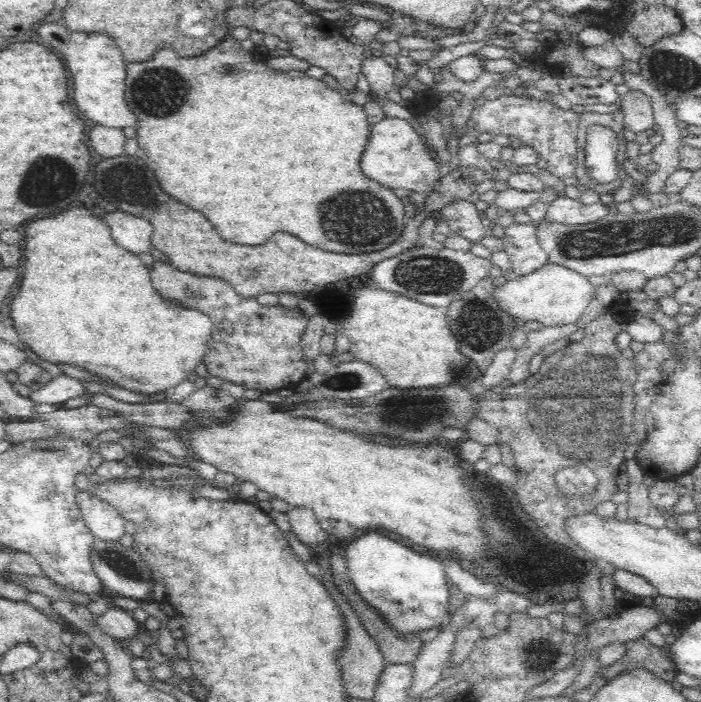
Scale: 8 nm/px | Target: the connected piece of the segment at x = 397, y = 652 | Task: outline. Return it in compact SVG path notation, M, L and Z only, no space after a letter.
M333 551L329 558L329 563L331 566L333 581L337 584L338 590L346 597L346 600L350 603L351 608L354 609L354 612L360 617L367 633L378 645L378 648L382 653L382 659L384 659L384 664L408 664L412 667L414 662L416 662L422 645L426 642L420 637L422 630L419 632L398 632L385 621L385 617L382 616L373 606L368 605L359 595L358 589L354 584L352 584L352 581L348 576L346 559L343 553L336 553Z

